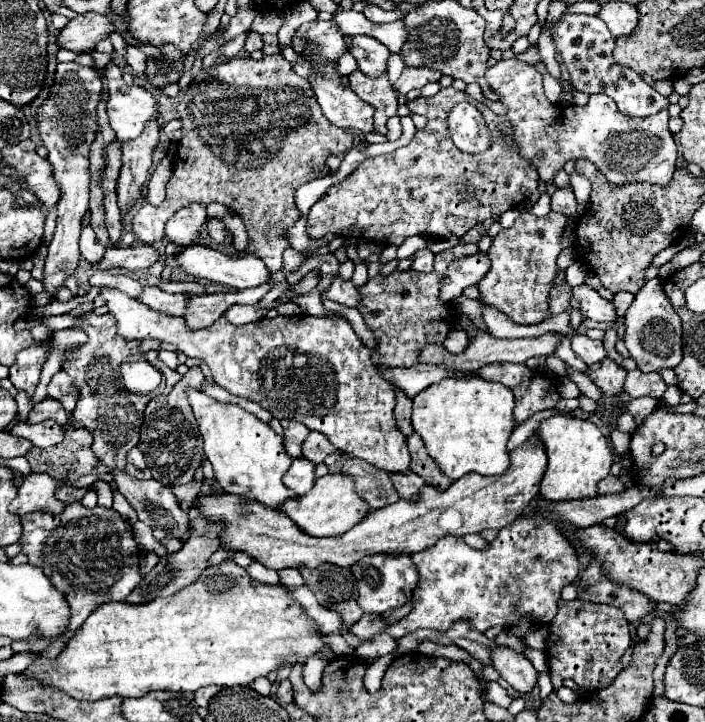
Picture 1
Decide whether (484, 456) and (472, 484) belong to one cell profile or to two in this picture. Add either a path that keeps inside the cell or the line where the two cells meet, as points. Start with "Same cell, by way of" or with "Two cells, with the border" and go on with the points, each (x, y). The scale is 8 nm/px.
Two cells, with the border (452, 482), (458, 481), (469, 473), (484, 476), (501, 475), (511, 466), (510, 452)

